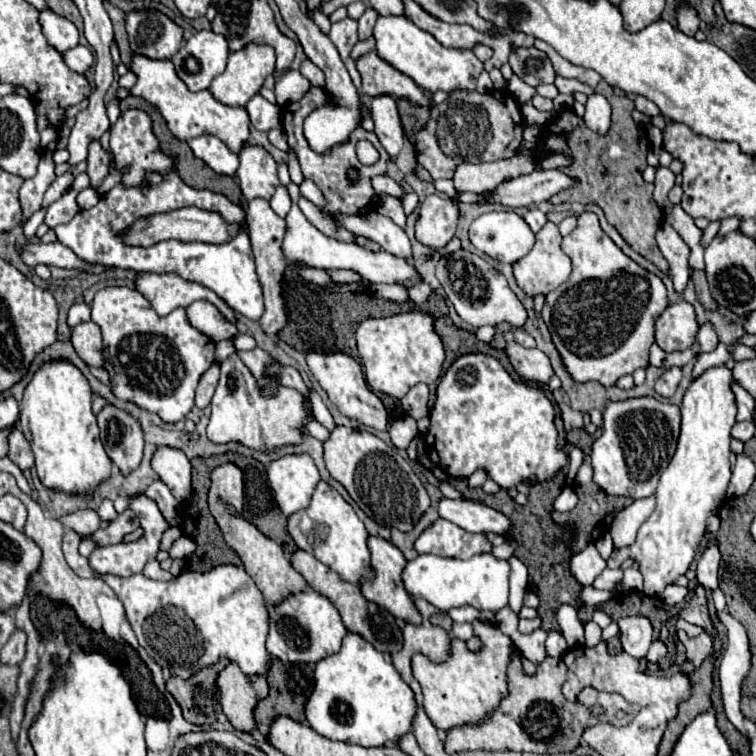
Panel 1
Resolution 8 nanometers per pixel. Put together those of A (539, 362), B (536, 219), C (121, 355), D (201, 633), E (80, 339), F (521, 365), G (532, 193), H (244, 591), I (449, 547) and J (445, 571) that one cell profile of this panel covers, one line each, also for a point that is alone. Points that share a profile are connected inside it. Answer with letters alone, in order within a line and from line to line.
A F
B
C
D H
E
G
I
J

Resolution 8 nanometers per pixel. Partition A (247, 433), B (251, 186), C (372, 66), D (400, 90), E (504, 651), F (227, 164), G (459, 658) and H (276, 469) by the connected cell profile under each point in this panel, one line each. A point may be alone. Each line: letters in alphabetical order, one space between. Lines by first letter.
A
B
C D
E G
F
H

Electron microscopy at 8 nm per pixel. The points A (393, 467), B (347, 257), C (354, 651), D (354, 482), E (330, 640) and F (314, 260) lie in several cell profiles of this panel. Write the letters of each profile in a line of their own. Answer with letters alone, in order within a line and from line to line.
A D
B F
C
E

